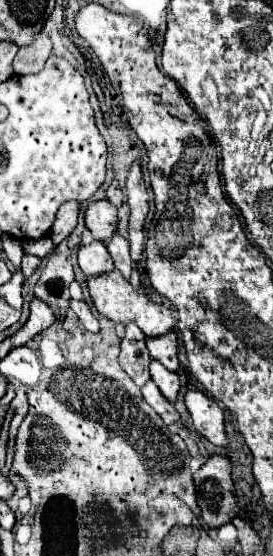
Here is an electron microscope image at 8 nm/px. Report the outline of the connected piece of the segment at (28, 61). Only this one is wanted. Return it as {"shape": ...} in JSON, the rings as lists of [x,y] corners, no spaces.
{"shape":[[[37,33],[31,45],[19,49],[17,67],[21,73],[37,73],[49,55],[51,55],[51,39],[43,33]]]}

